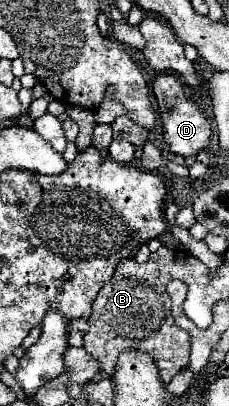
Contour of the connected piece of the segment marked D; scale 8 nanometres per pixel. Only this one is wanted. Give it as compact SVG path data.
M164 73L164 75L156 77L152 89L154 89L156 101L158 101L158 111L162 117L164 141L170 147L170 151L176 155L182 155L182 157L190 157L190 155L196 155L198 151L206 149L210 143L210 137L212 137L210 121L204 117L202 109L190 99L190 93L188 93L188 89L182 87L182 81L176 75Z

